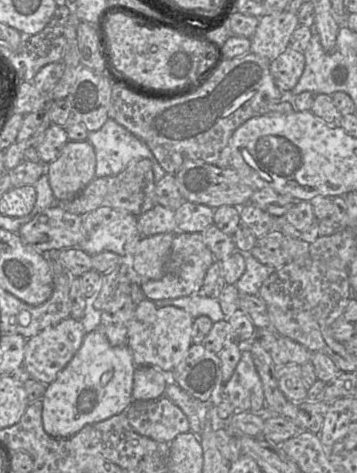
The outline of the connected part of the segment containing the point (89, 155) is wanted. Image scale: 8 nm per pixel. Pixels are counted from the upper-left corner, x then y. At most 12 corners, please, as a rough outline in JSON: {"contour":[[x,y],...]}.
{"contour":[[68,141],[46,165],[57,201],[79,194],[95,175],[86,141]]}

